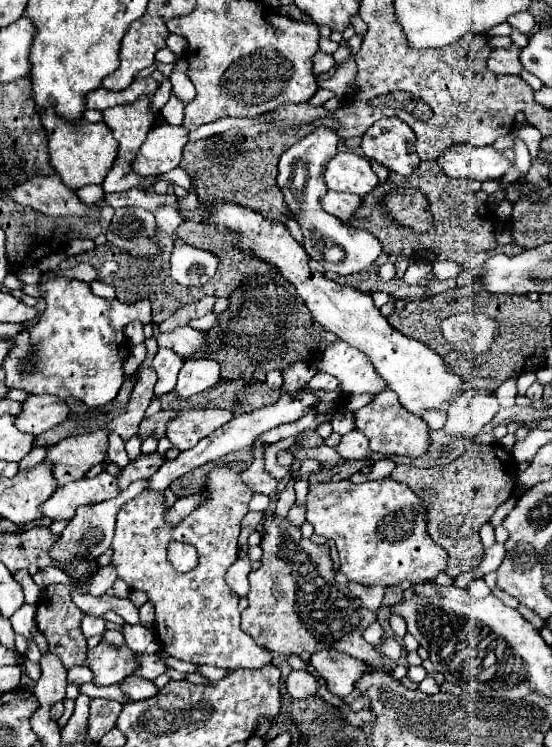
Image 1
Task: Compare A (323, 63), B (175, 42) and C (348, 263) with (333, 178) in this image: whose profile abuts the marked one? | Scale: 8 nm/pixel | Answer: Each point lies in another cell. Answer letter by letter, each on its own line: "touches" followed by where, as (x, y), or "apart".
A: apart
B: apart
C: touches (326, 166)

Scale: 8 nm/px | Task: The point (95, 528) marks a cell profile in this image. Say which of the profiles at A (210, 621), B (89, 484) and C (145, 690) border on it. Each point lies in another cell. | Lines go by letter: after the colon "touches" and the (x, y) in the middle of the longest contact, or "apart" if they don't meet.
A: touches (118, 512)
B: touches (92, 503)
C: apart

